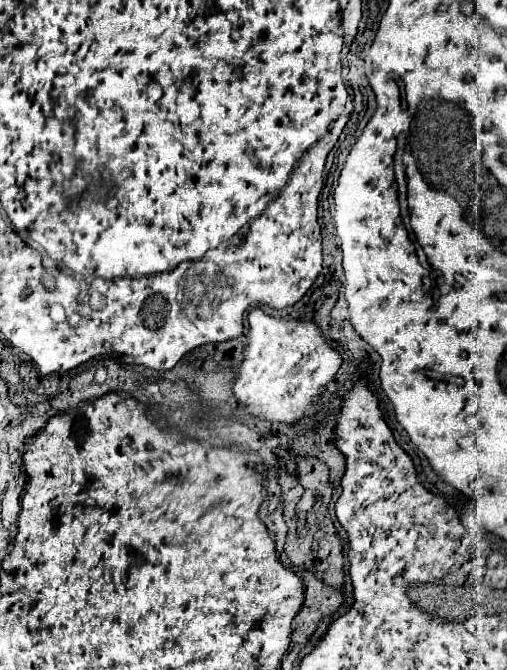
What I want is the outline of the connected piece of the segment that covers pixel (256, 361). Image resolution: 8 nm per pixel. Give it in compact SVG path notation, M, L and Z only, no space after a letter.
M255 307L249 313L249 325L251 331L243 349L243 361L233 373L233 395L257 419L297 425L315 411L317 397L335 379L343 359L315 321L281 321Z

